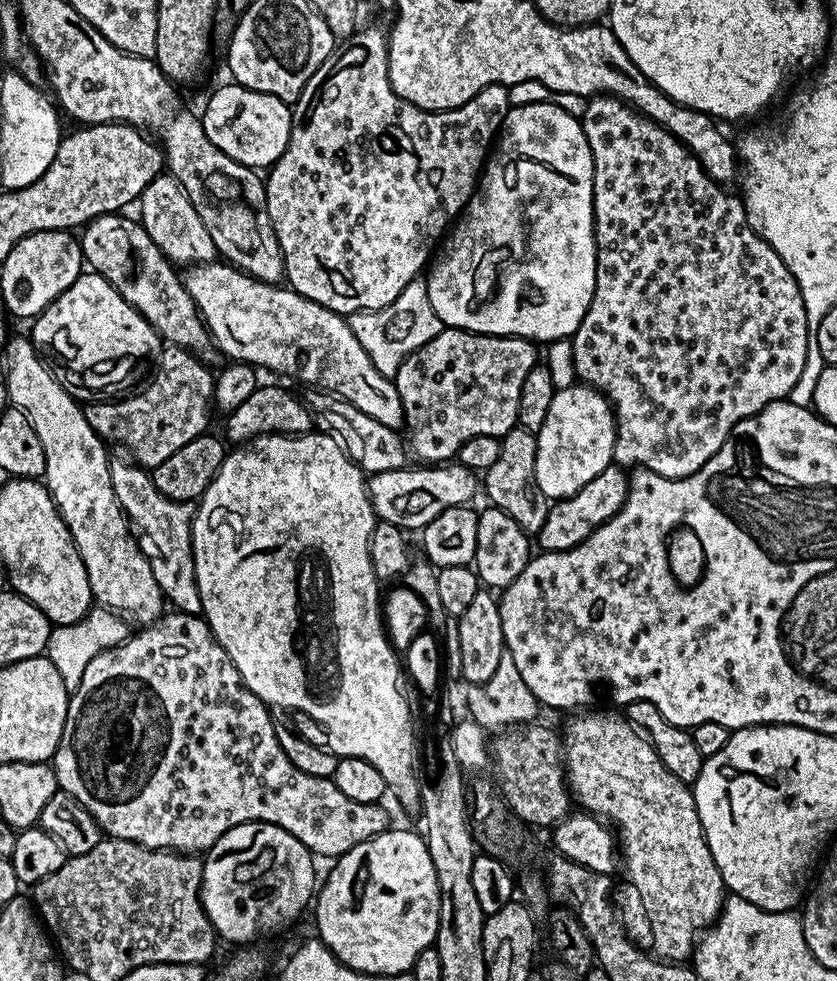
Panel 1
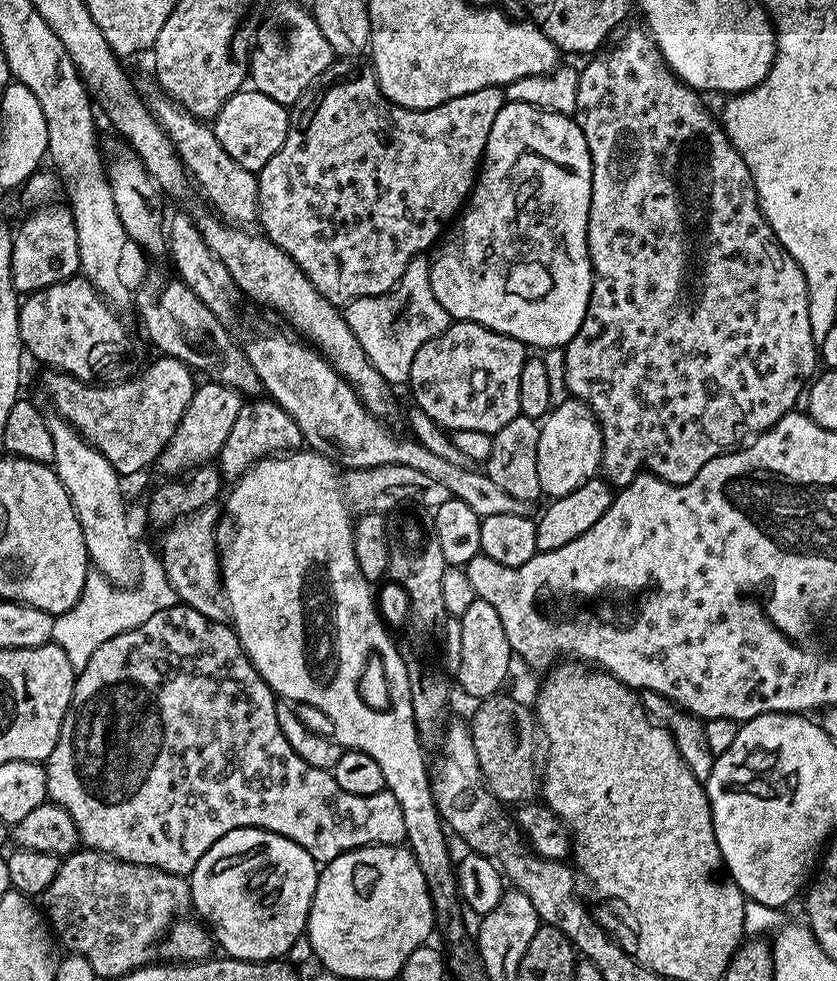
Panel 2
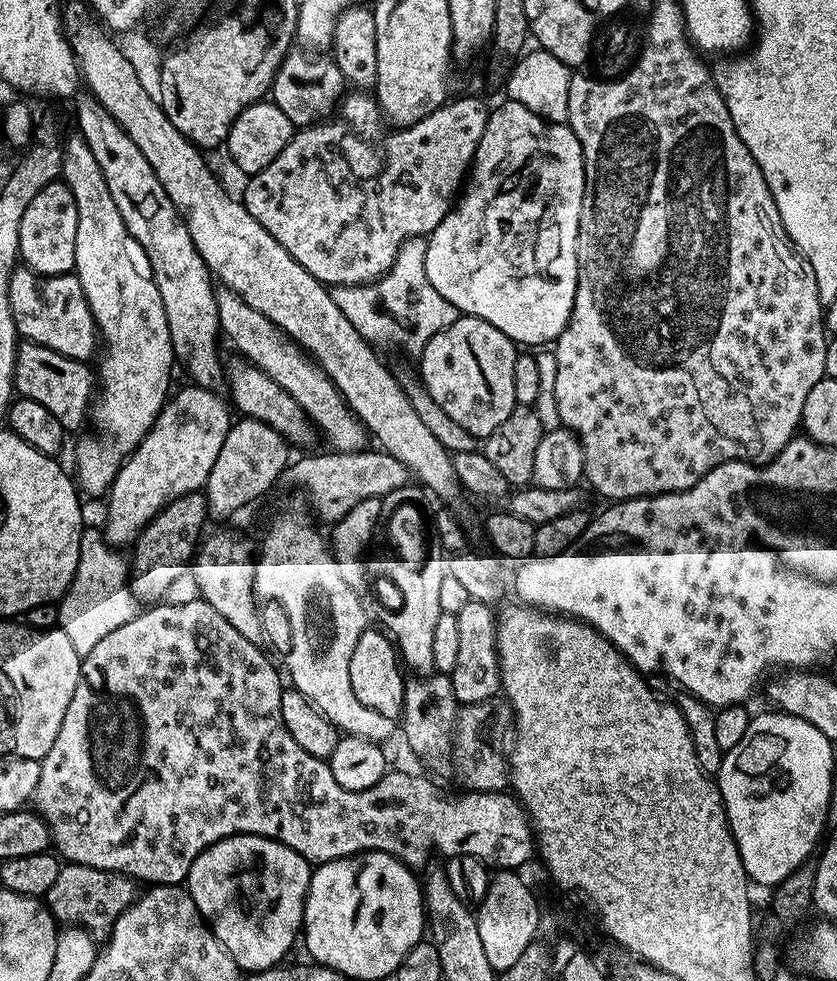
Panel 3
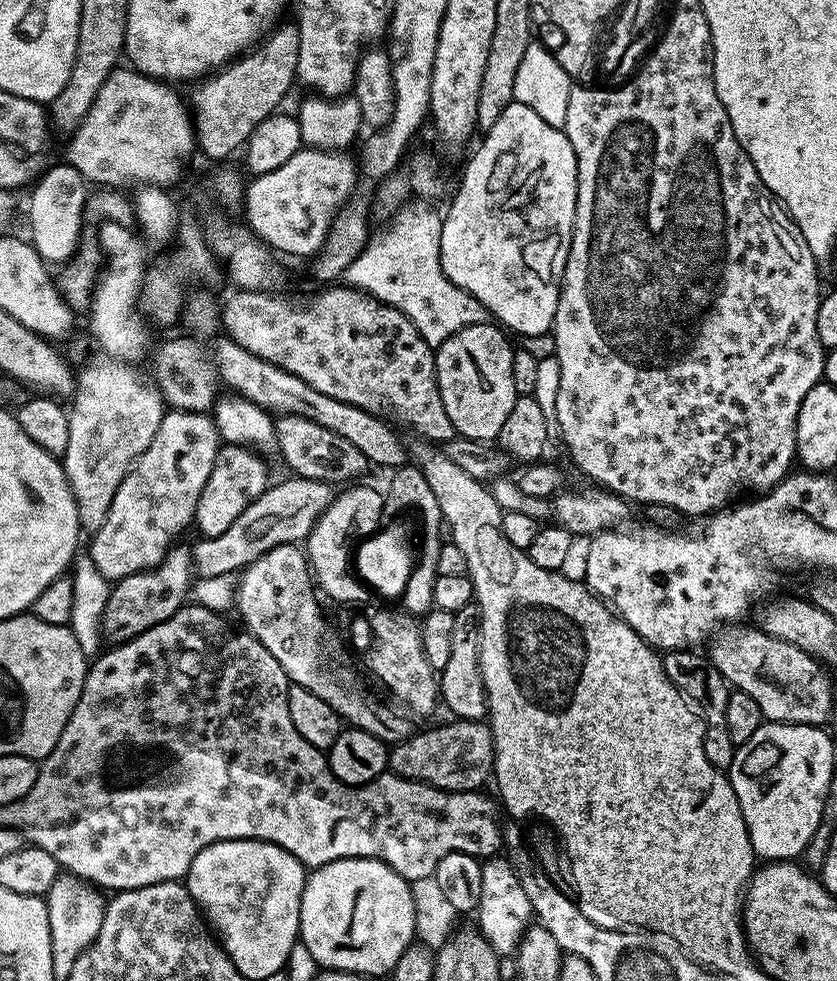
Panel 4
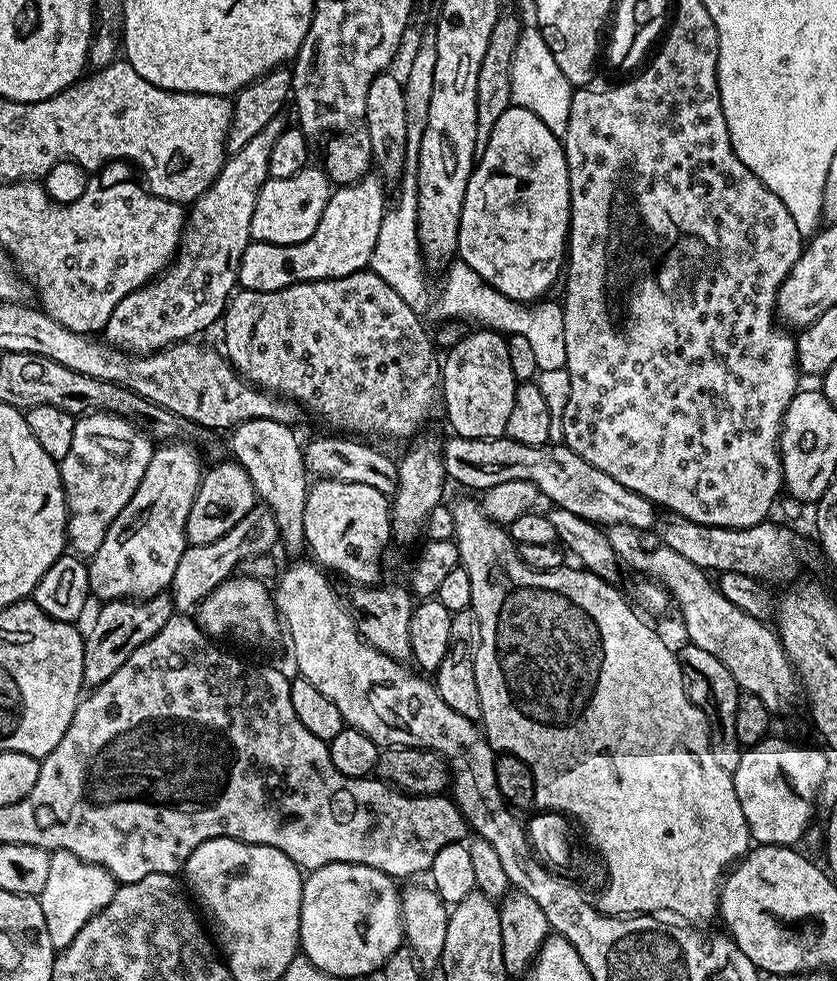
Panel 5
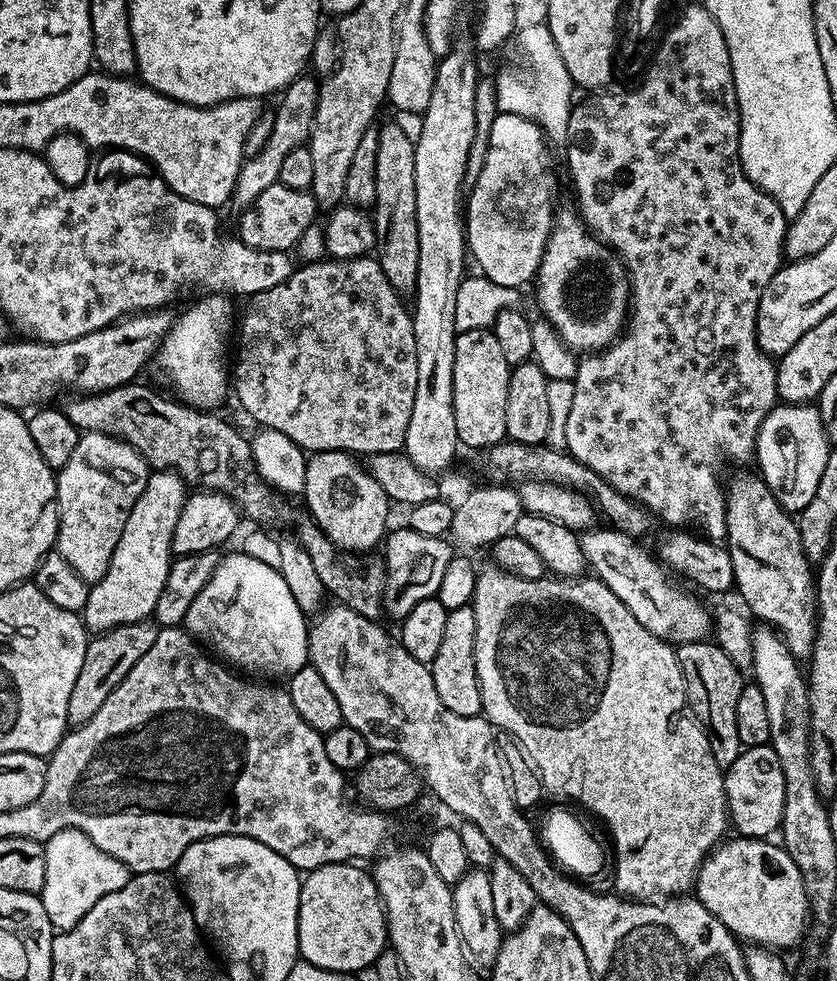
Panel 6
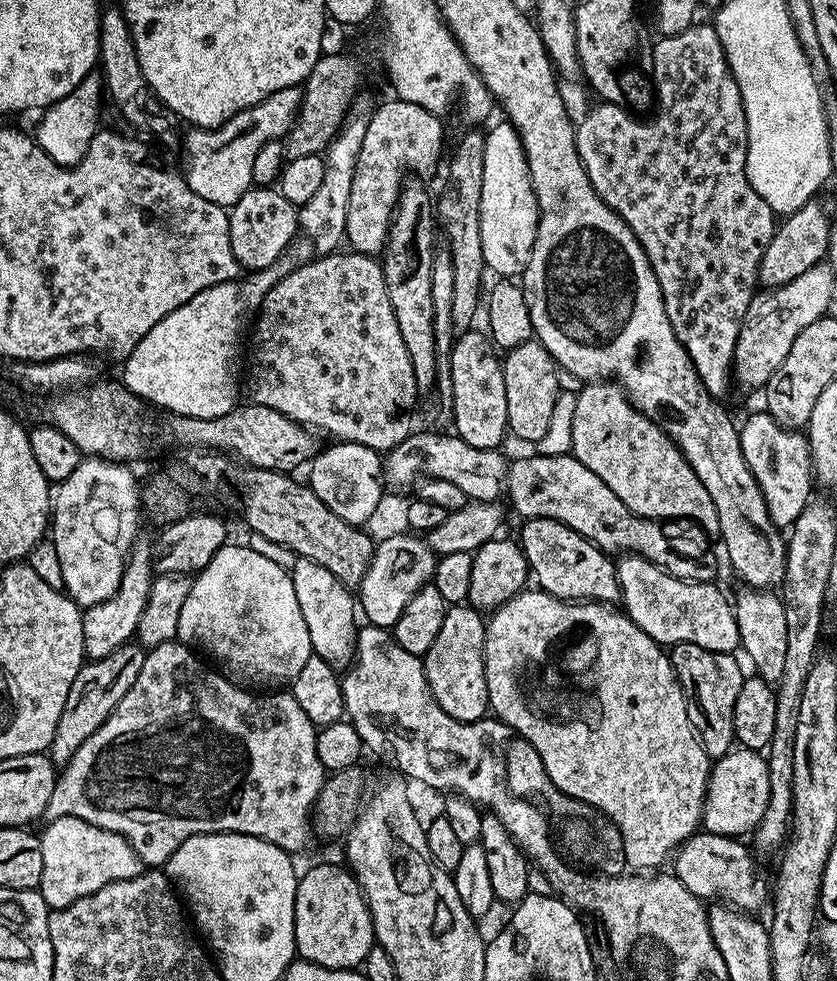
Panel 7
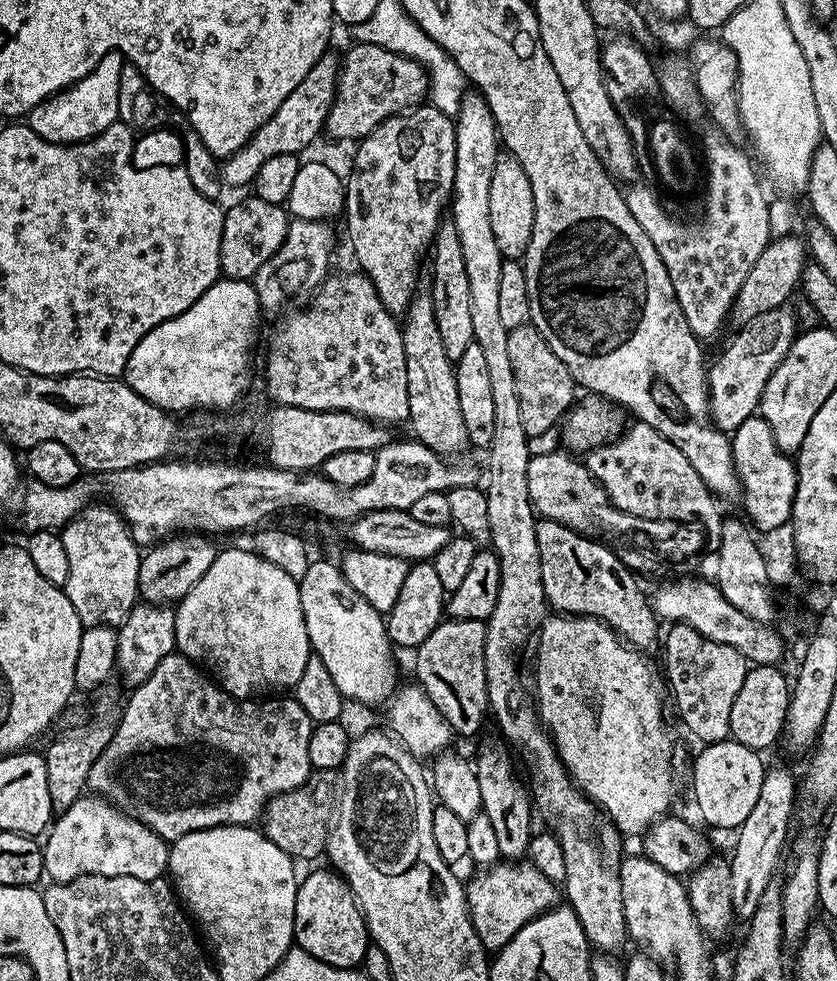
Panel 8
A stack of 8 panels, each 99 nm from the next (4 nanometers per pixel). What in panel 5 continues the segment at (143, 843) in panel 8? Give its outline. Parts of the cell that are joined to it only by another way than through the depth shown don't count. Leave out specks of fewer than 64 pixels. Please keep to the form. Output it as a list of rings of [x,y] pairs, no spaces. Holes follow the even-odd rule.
[[[52,852],[46,890],[40,892],[38,899],[53,948],[59,950],[70,946],[74,934],[78,934],[91,916],[97,916],[111,902],[117,887],[118,881],[102,866],[86,862],[73,852]]]

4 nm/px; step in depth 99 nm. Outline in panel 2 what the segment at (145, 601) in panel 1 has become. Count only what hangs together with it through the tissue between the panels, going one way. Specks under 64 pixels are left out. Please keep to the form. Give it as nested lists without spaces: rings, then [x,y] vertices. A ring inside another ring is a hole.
[[[55,414],[48,416],[50,434],[54,438],[54,458],[52,464],[55,467],[62,486],[72,499],[72,505],[76,511],[78,522],[82,526],[82,538],[86,542],[88,559],[94,565],[95,571],[102,573],[111,584],[131,586],[140,578],[140,560],[132,553],[132,532],[128,529],[128,512],[124,509],[124,492],[120,489],[122,477],[102,458],[102,454],[88,443],[83,436],[79,436],[61,416]]]

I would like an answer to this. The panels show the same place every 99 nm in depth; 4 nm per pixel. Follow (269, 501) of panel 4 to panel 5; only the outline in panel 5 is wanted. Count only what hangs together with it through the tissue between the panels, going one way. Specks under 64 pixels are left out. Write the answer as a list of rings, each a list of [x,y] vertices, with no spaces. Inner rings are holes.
[[[257,506],[234,526],[234,530],[226,530],[222,538],[205,544],[188,544],[182,558],[175,567],[170,595],[172,607],[177,613],[188,614],[199,608],[200,604],[215,588],[227,580],[239,569],[243,560],[271,553],[277,547],[280,531],[276,525],[274,514],[267,506]]]

